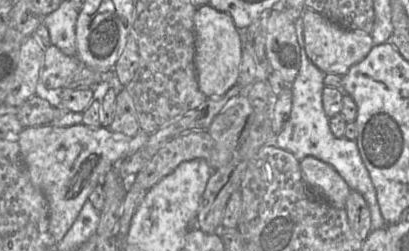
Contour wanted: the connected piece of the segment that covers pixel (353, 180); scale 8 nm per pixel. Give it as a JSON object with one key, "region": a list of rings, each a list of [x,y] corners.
{"region":[[[302,16],[295,20],[295,29],[300,47],[301,65],[294,82],[291,84],[292,109],[290,117],[282,131],[275,135],[274,144],[291,152],[299,161],[306,156],[313,156],[333,166],[348,184],[350,190],[359,192],[367,202],[371,213],[371,230],[384,228],[387,224],[381,214],[375,187],[362,160],[356,140],[349,140],[345,137],[337,138],[330,129],[330,118],[324,111],[322,101],[325,73],[316,67],[307,56]]]}

